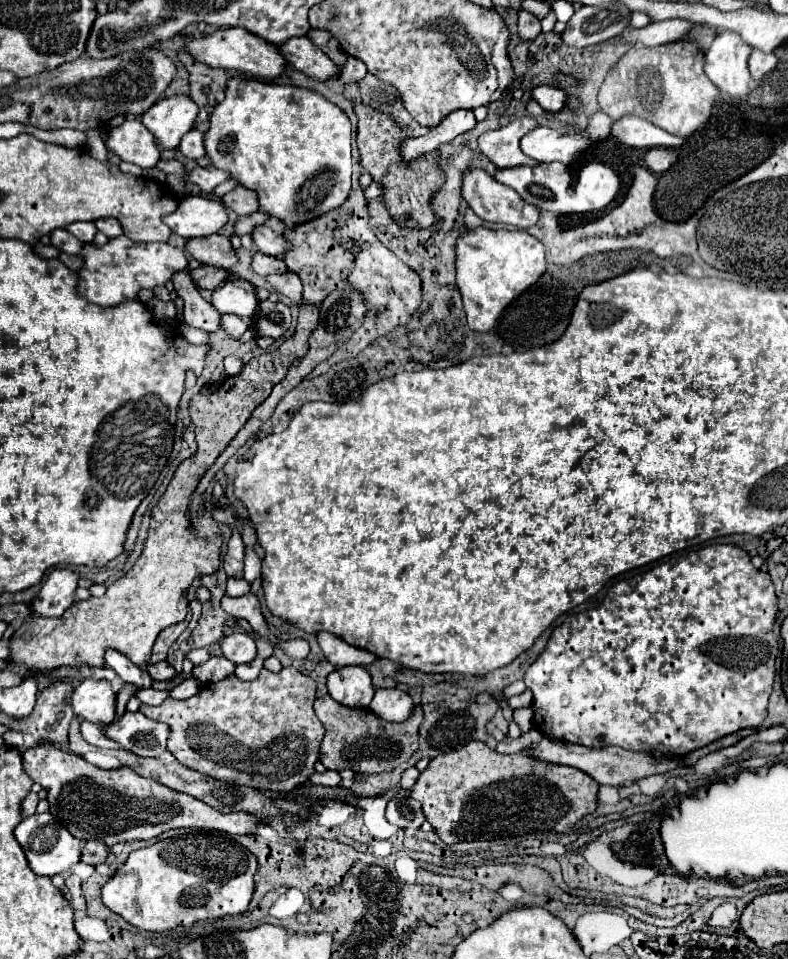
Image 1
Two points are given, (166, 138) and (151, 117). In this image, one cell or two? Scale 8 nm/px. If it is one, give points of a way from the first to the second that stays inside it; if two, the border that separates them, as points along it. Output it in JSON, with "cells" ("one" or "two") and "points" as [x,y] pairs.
{"cells":"one","points":[[158,124]]}

